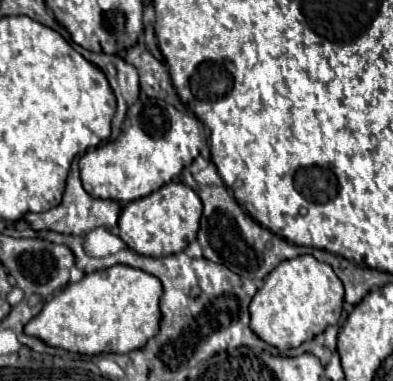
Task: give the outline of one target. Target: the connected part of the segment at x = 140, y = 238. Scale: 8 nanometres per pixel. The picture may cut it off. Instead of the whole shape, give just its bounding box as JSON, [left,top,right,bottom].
[118,183,202,257]

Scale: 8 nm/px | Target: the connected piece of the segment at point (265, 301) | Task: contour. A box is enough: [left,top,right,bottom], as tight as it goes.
[250,255,344,349]

